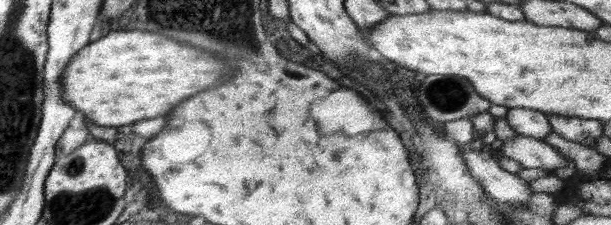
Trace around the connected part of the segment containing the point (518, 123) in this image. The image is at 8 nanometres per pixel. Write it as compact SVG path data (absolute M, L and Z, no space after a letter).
M510 109L505 119L518 135L544 141L553 133L548 115L536 110Z

